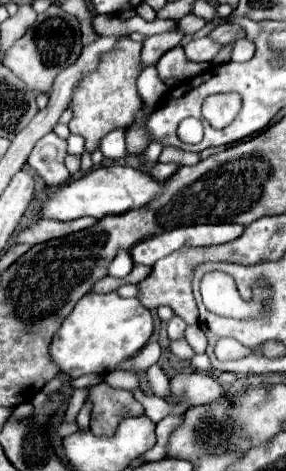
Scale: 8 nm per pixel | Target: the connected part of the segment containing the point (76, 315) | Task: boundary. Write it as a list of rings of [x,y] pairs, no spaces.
[[[118,292],[86,294],[62,322],[52,346],[52,360],[60,366],[62,374],[78,378],[90,372],[108,374],[130,356],[134,356],[152,336],[154,320],[148,308],[138,298],[122,298]]]

